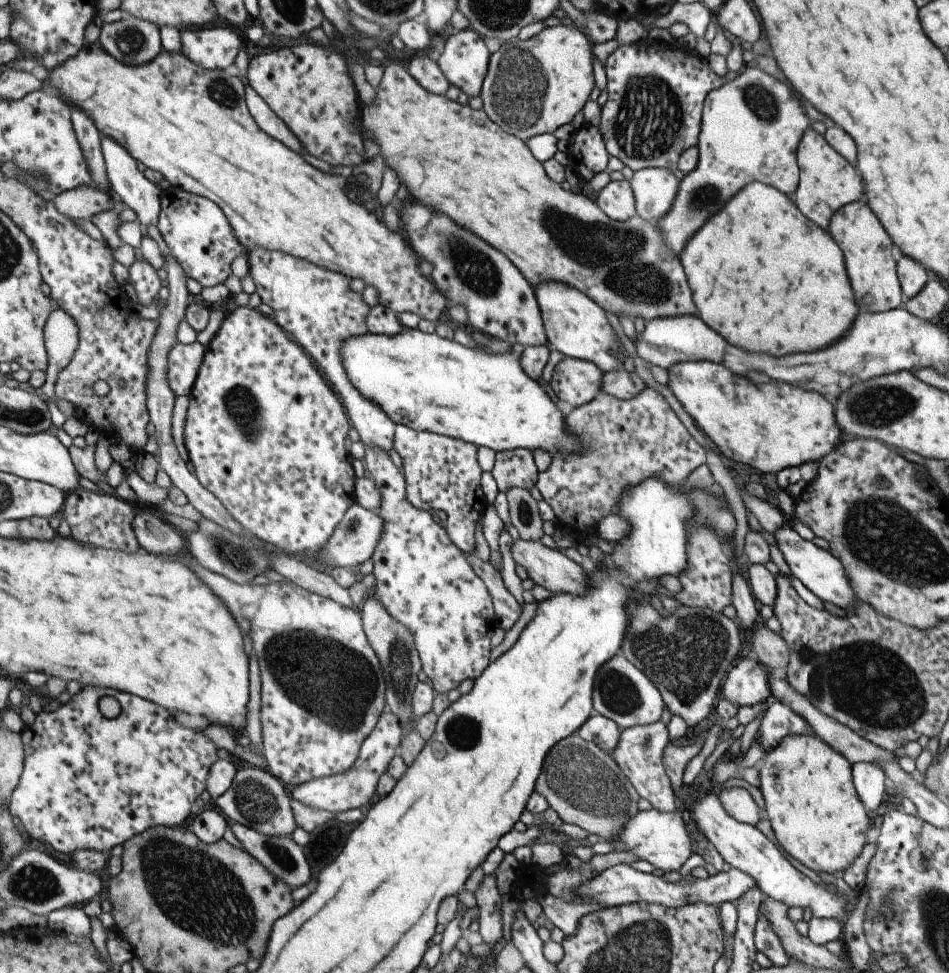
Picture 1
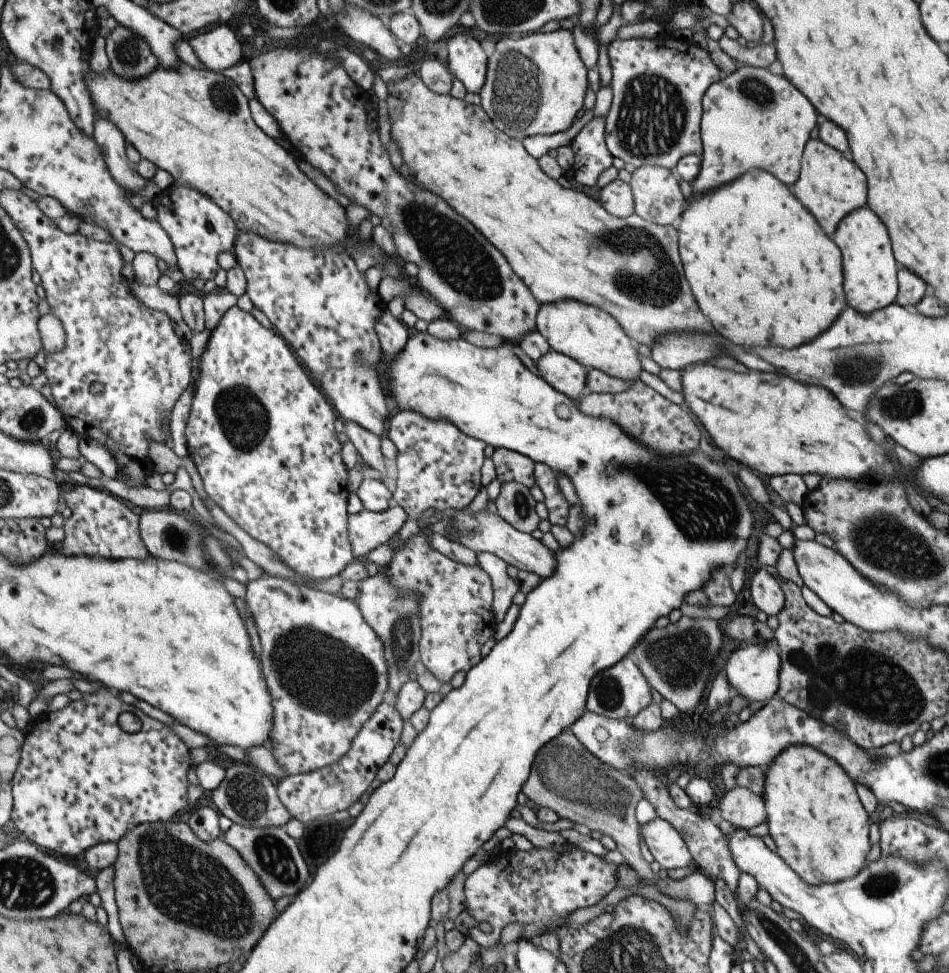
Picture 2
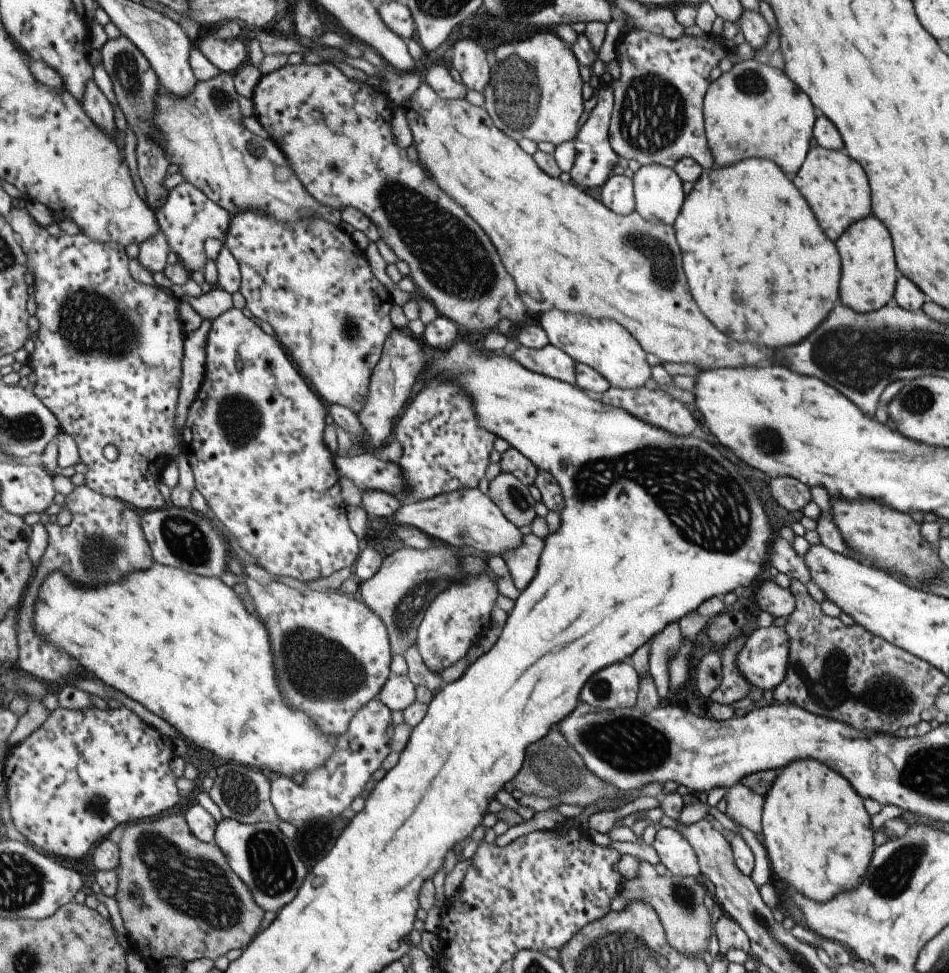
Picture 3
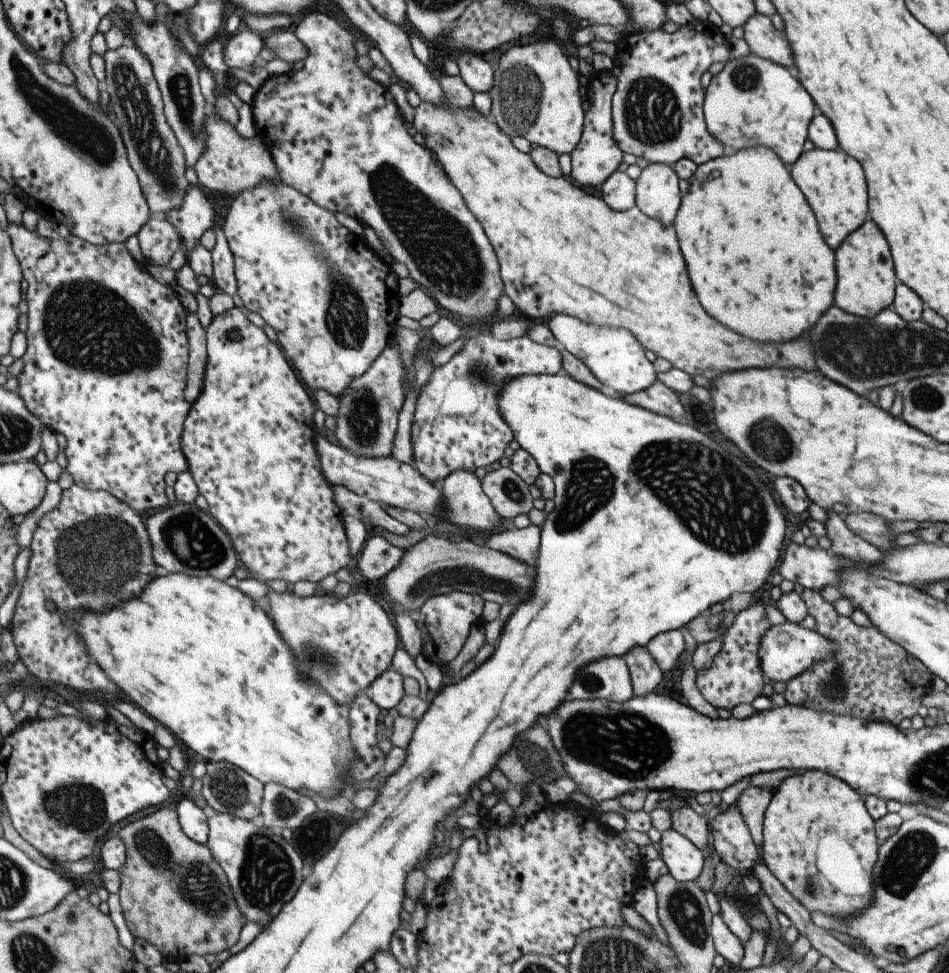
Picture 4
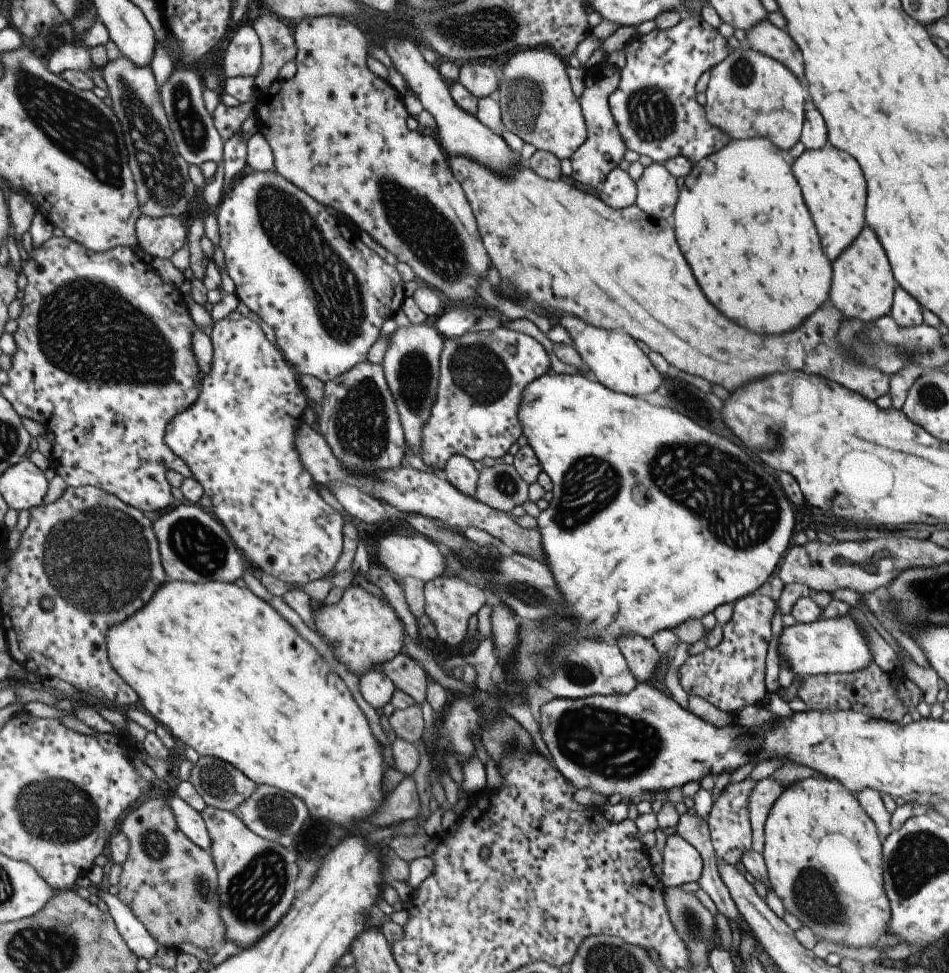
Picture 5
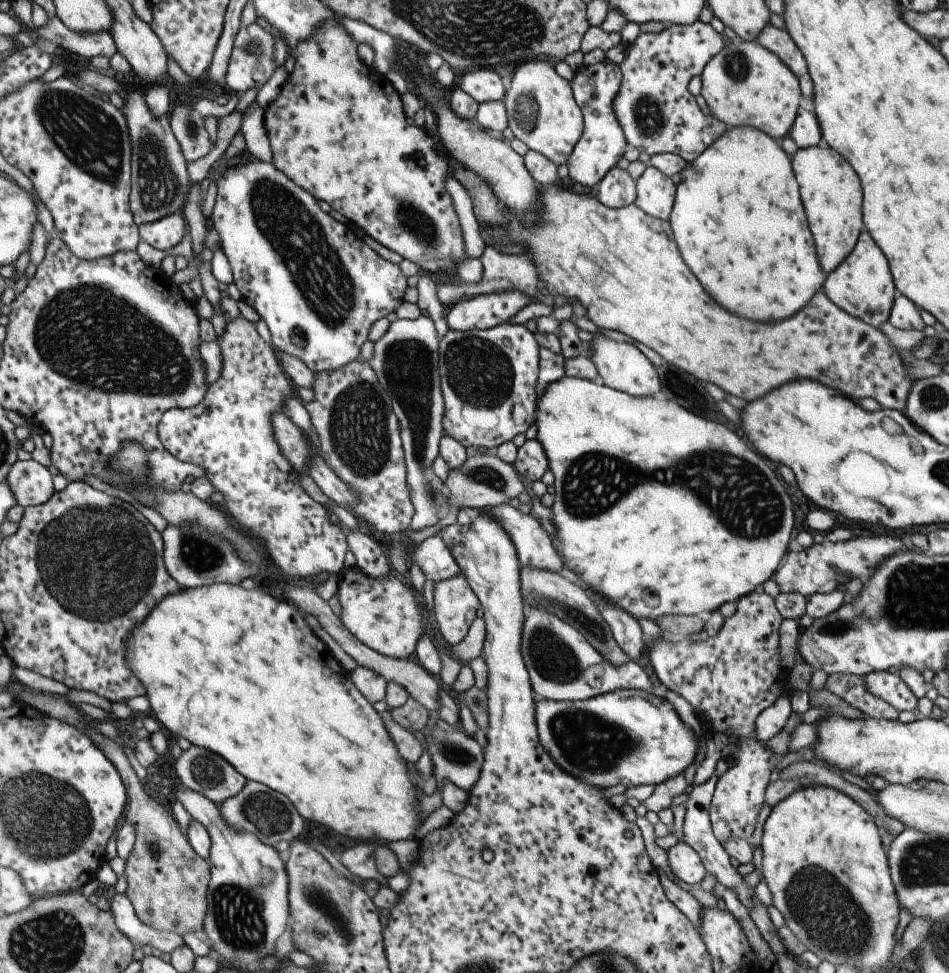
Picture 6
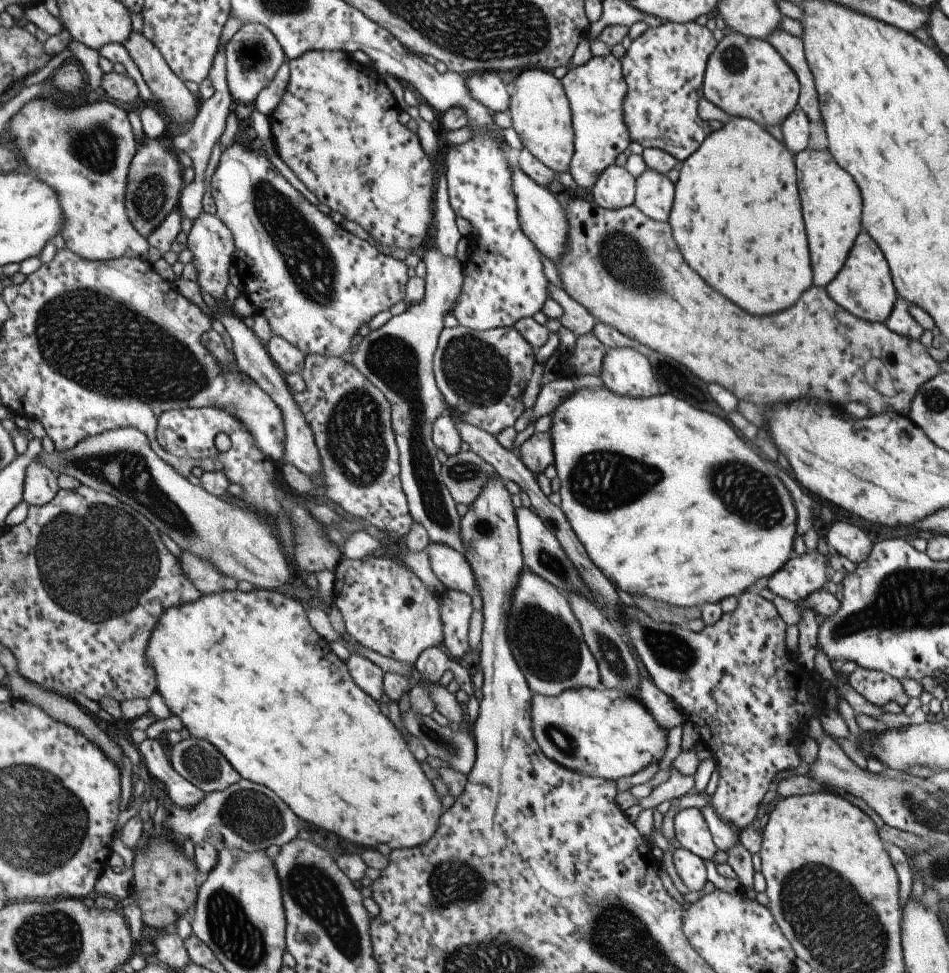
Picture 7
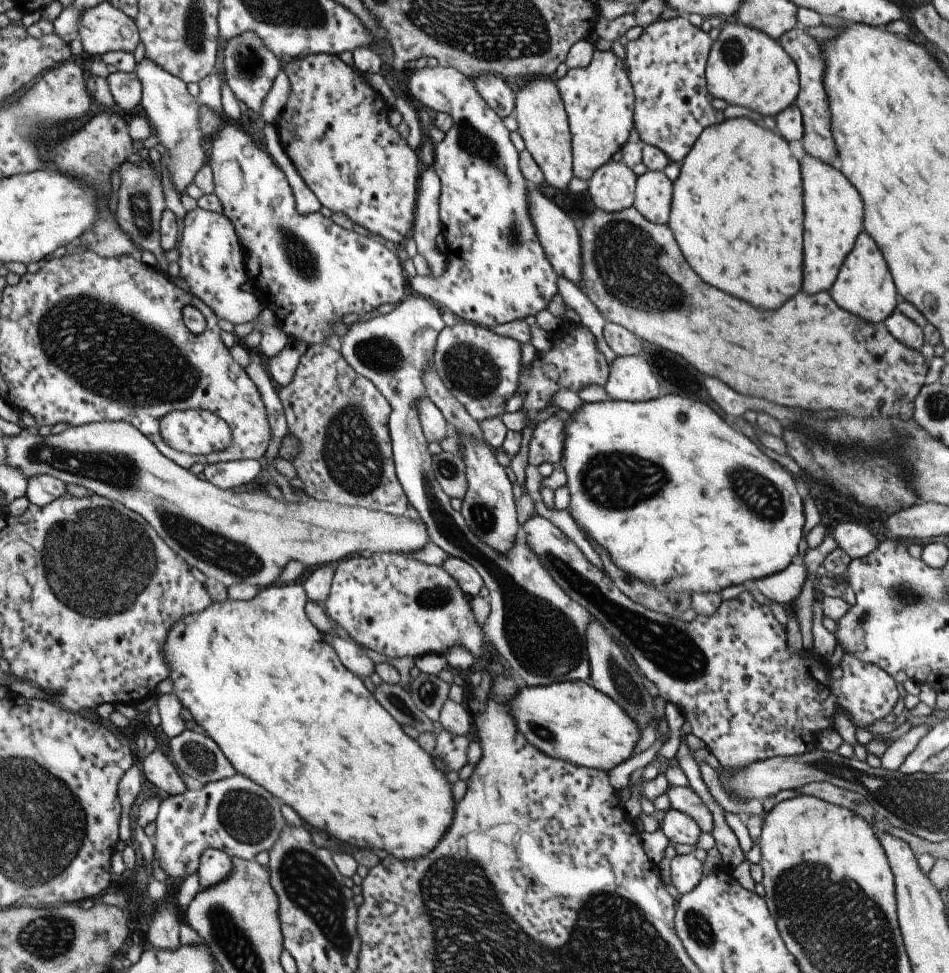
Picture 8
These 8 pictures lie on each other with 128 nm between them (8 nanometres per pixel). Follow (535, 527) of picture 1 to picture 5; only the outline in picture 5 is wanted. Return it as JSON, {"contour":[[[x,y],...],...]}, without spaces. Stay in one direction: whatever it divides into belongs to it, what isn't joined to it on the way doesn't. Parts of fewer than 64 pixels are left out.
{"contour":[[[503,463],[493,464],[490,468],[483,466],[478,472],[474,498],[491,509],[509,513],[513,507],[521,506],[527,500],[526,487],[526,483],[517,475],[512,465],[509,466]]]}

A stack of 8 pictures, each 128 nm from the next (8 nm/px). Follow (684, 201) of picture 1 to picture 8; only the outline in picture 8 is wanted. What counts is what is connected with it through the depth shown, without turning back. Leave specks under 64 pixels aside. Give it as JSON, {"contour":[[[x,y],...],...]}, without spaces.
{"contour":[[[727,19],[719,37],[710,45],[704,78],[707,93],[713,99],[748,108],[763,118],[775,117],[794,102],[798,94],[797,68],[778,42],[733,19]]]}

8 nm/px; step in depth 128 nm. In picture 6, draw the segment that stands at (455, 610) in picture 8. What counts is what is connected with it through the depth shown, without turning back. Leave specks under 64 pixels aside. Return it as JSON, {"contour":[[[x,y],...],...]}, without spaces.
{"contour":[[[353,568],[339,572],[336,594],[340,600],[340,621],[345,630],[371,650],[389,658],[413,657],[415,644],[424,634],[423,612],[409,586],[390,573],[383,578],[369,578]]]}

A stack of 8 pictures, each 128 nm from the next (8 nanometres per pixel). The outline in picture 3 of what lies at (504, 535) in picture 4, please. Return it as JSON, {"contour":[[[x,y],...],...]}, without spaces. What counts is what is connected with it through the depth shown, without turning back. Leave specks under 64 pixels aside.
{"contour":[[[527,534],[521,538],[521,544],[513,550],[507,550],[501,554],[507,570],[511,575],[513,584],[517,590],[527,588],[527,584],[533,580],[537,572],[539,554],[543,552],[544,538]]]}

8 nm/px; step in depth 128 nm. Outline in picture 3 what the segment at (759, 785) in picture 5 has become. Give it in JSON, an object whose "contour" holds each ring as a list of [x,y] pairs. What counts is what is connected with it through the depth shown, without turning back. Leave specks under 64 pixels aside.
{"contour":[[[735,783],[726,789],[725,815],[735,824],[759,834],[762,832],[760,818],[764,797],[755,794],[743,784]]]}

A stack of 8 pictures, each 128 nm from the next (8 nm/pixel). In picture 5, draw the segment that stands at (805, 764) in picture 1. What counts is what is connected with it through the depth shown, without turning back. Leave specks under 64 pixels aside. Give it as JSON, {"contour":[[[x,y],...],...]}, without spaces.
{"contour":[[[817,775],[814,778],[807,778],[786,787],[771,806],[764,823],[763,833],[764,844],[763,851],[760,854],[764,861],[766,876],[771,891],[781,901],[785,913],[789,913],[791,916],[797,918],[801,927],[808,928],[817,941],[827,941],[851,948],[859,948],[875,947],[878,942],[883,940],[887,934],[886,929],[890,920],[890,903],[885,895],[882,882],[882,844],[879,843],[879,838],[877,838],[874,823],[862,810],[862,807],[857,803],[853,794],[847,791],[841,783],[834,779],[827,779],[823,775]]]}

